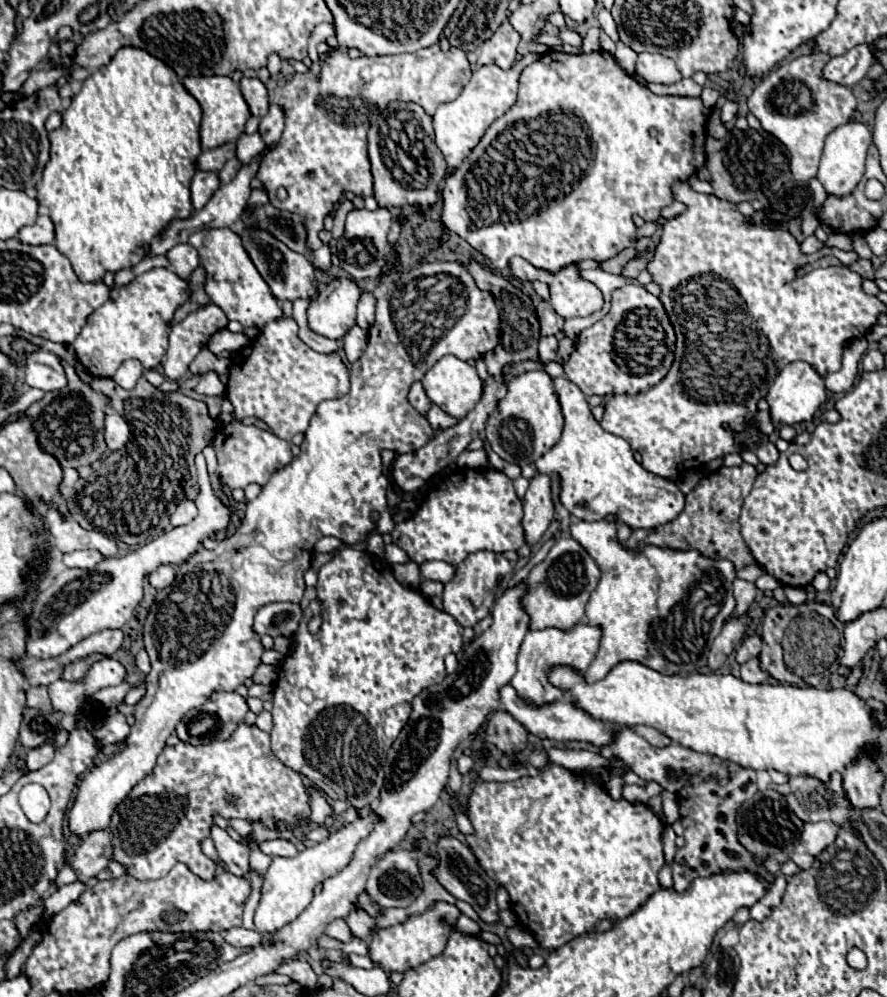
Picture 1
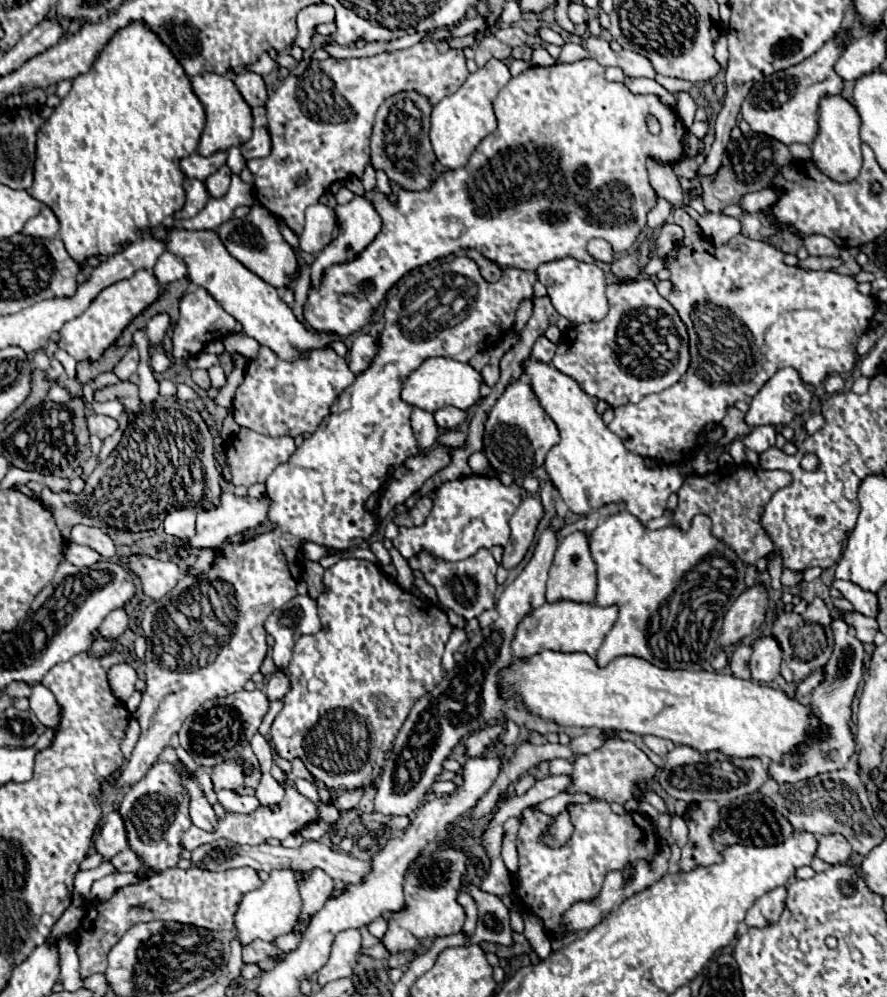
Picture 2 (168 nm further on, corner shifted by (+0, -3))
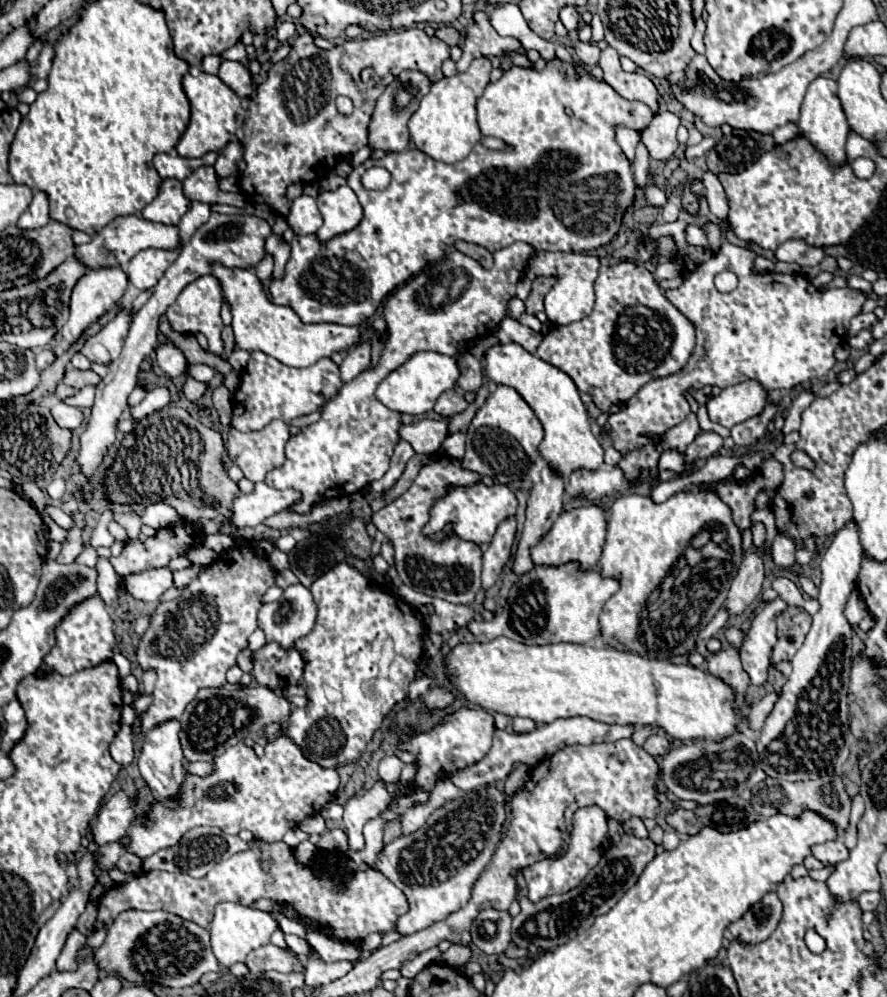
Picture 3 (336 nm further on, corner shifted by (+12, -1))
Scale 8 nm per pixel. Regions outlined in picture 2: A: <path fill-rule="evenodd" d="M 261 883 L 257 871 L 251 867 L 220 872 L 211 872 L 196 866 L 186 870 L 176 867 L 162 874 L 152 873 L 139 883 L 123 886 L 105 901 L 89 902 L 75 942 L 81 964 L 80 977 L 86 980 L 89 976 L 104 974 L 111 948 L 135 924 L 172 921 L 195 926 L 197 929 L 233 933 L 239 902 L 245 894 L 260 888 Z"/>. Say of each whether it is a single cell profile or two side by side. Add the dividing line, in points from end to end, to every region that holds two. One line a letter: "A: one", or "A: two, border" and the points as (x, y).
A: one

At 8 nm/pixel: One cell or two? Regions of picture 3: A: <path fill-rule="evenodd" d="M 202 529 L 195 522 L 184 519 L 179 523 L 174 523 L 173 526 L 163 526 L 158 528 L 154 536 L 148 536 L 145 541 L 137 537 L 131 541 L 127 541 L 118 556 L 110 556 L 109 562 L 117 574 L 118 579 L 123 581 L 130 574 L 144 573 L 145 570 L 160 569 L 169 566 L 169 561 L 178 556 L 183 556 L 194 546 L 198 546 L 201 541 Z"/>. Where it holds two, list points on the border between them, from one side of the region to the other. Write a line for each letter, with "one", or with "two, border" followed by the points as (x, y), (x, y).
A: one

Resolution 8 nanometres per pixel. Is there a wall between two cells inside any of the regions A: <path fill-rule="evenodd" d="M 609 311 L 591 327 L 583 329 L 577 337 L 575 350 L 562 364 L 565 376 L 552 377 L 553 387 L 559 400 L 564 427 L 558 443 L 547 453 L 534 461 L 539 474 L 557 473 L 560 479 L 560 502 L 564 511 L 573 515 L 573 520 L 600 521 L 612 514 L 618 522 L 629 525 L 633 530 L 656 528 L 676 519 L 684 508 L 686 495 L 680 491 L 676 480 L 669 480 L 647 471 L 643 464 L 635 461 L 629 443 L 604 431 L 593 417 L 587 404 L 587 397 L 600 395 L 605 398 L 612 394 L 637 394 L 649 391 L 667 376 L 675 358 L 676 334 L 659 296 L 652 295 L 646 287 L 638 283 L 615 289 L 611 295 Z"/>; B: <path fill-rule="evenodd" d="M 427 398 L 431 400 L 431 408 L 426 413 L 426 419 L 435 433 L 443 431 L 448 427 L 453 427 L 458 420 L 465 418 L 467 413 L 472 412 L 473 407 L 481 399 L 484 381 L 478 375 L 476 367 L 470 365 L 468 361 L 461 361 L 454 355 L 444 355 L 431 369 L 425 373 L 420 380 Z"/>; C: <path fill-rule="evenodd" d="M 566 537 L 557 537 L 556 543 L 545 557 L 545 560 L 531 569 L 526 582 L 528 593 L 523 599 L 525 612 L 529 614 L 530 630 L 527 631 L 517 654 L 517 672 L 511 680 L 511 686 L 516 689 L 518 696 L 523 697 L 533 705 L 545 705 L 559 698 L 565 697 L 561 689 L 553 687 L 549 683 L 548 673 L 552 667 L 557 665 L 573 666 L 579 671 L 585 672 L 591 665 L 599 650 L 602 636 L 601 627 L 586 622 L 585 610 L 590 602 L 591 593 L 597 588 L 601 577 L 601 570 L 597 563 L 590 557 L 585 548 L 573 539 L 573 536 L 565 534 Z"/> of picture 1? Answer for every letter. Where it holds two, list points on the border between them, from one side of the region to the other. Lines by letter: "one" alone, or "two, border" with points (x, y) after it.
A: two, border (564, 377), (568, 378), (586, 397)
B: two, border (432, 404), (440, 406), (458, 419)
C: two, border (584, 620), (577, 622), (568, 629), (548, 626), (530, 630)

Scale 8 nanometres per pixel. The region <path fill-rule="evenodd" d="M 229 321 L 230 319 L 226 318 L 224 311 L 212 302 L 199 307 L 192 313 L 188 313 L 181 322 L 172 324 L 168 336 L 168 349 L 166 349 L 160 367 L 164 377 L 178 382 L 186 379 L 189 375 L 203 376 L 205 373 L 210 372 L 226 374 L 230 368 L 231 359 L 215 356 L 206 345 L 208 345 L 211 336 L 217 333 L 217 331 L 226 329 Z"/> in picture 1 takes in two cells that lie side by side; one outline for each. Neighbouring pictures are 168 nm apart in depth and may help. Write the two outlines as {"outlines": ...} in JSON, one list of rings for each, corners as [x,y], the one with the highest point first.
{"outlines":[[[[212,302],[188,313],[181,322],[172,324],[168,336],[168,349],[166,349],[160,367],[164,377],[175,382],[189,377],[189,364],[199,354],[199,351],[208,345],[211,336],[221,329],[226,329],[229,321],[230,319],[226,318],[224,311]]],[[[205,346],[189,364],[189,375],[203,376],[205,373],[210,372],[226,374],[230,368],[230,364],[230,358],[215,356],[215,354]]]]}

